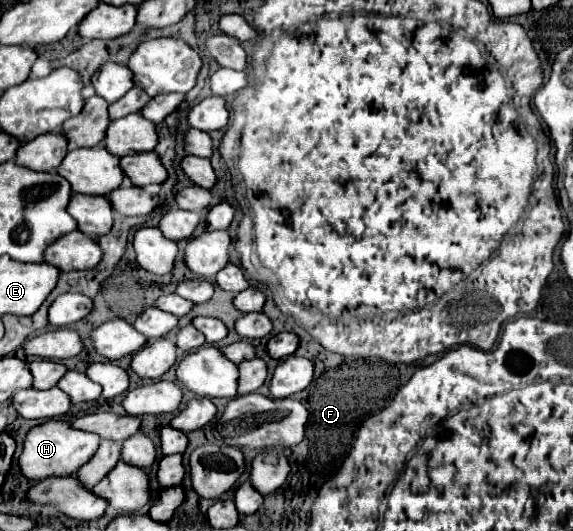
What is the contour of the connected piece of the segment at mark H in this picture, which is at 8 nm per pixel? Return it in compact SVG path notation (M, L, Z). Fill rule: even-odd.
M46 422L46 424L32 428L26 434L24 450L20 454L18 466L20 466L20 472L28 480L46 480L52 476L70 476L78 470L78 466L82 466L94 454L98 444L100 444L98 436L72 430L66 422Z

